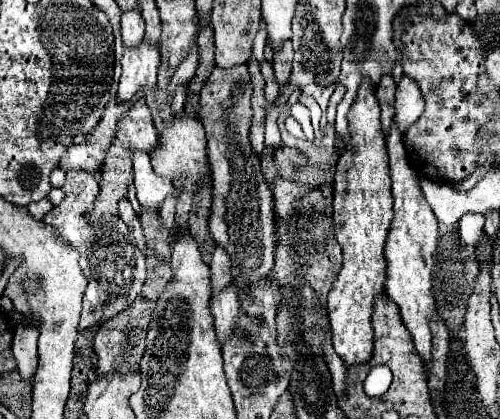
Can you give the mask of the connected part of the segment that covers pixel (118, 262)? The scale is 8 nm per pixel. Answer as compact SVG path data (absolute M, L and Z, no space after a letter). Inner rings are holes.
M68 171L62 189L66 193L64 201L54 207L42 221L54 227L54 231L80 253L80 265L84 269L84 275L88 277L88 287L84 293L84 311L80 317L80 331L84 331L88 327L106 323L110 317L132 305L146 279L146 261L144 253L136 249L136 241L124 221L114 219L112 223L104 225L92 223L90 213L96 201L98 183L90 173Z

